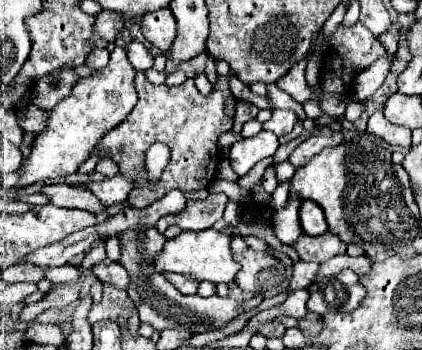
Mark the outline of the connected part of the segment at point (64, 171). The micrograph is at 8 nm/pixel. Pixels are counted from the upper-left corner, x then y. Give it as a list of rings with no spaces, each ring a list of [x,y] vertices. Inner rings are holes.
[[[115,48],[111,52],[109,63],[101,72],[91,74],[89,78],[81,78],[77,82],[77,90],[71,90],[71,96],[61,100],[51,112],[43,134],[37,136],[31,156],[23,164],[23,174],[17,186],[29,186],[33,182],[51,182],[75,174],[79,166],[89,158],[97,142],[113,130],[137,104],[135,90],[135,68],[127,60],[123,48]]]

